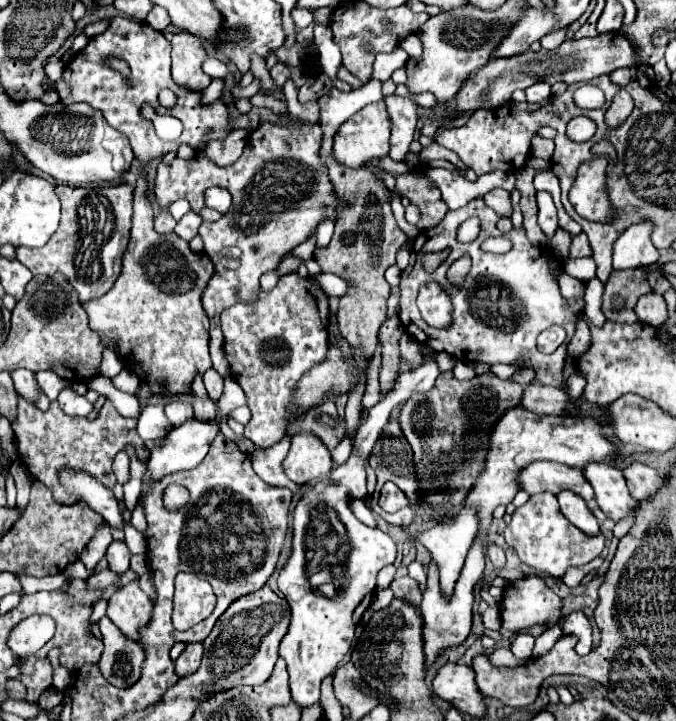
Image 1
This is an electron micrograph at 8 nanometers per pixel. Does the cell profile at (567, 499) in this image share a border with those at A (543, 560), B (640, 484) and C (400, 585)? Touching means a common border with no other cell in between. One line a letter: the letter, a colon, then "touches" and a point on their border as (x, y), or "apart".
A: touches (571, 522)
B: apart
C: apart

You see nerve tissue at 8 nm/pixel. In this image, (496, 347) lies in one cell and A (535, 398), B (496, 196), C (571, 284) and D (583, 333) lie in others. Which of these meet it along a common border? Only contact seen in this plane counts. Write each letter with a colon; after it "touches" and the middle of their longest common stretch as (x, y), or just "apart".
A: touches (548, 385)
B: touches (491, 207)
C: touches (560, 291)
D: touches (572, 335)

